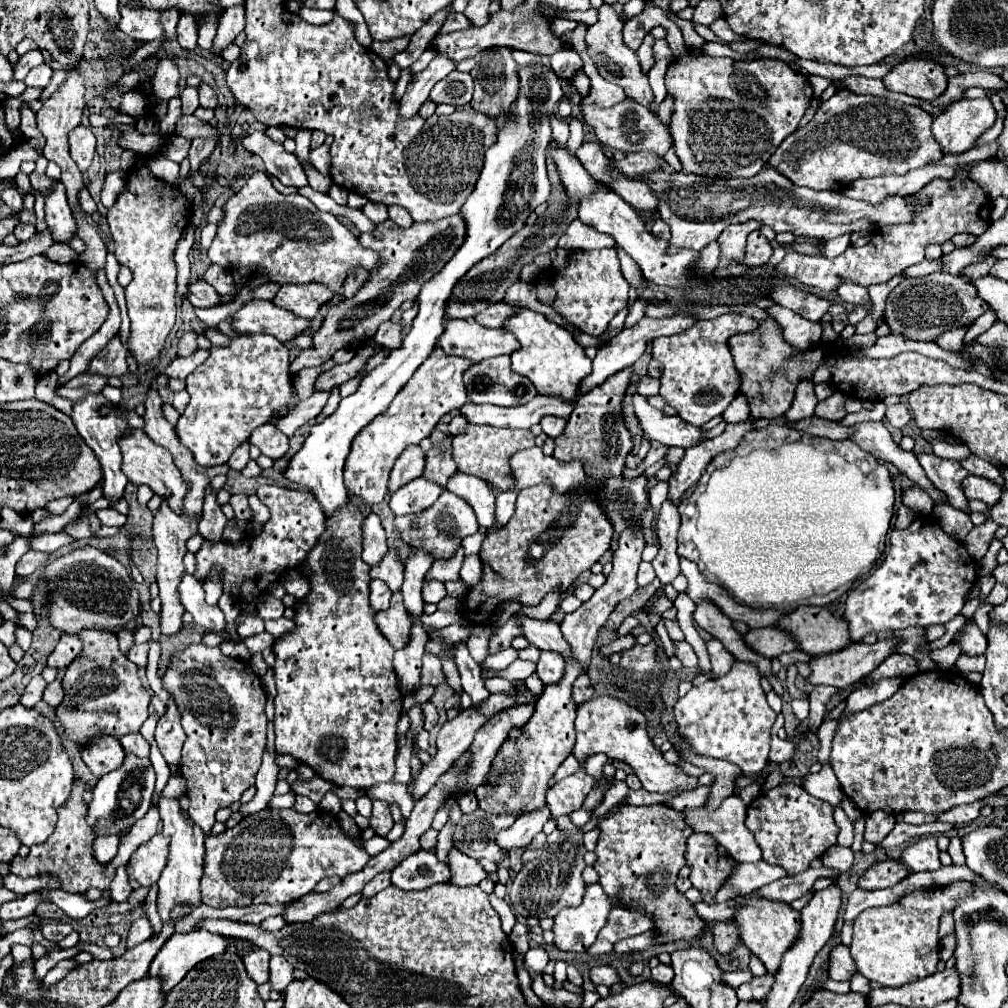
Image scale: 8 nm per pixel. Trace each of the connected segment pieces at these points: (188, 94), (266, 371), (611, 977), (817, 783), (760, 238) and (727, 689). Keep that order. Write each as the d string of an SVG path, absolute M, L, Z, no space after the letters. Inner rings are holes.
M186 87L181 93L182 114L192 115L199 105L199 88Z
M238 335L226 347L210 347L210 357L186 377L190 403L176 425L180 441L194 453L200 465L212 467L214 463L226 463L238 445L248 443L256 427L270 423L272 417L288 415L294 393L288 355L288 347L270 335Z
M602 965L602 967L592 967L590 969L590 981L594 985L606 985L606 987L612 987L616 981L618 981L618 975L612 967L608 965Z
M822 765L822 771L818 773L808 773L802 777L802 786L810 795L828 801L830 805L836 805L844 793L838 785L838 779L834 777L832 769L828 765Z
M752 231L752 233L748 235L746 255L742 257L740 265L760 267L760 265L766 265L770 257L772 257L772 245L768 243L768 239L766 239L760 231Z
M736 661L734 669L722 679L692 687L674 705L674 721L678 733L688 741L690 753L730 761L738 765L744 775L756 775L766 767L772 739L770 729L776 721L776 713L766 703L766 695L760 687L760 673L754 665Z

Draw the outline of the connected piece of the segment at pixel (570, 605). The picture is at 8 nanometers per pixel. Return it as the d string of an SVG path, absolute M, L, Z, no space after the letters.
M566 594L560 601L560 608L567 614L575 611L583 604L572 594Z

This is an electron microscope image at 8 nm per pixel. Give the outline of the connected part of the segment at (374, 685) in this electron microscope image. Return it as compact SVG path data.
M348 503L326 517L326 531L310 549L300 573L310 581L310 593L298 599L294 607L296 627L274 641L276 663L272 665L276 681L276 751L288 753L310 765L320 777L334 785L370 789L376 783L390 781L396 765L396 723L402 715L402 693L394 673L394 649L380 633L370 607L370 567L362 561L362 523L364 515L356 503Z

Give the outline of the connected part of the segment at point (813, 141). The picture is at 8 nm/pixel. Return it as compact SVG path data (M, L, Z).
M838 91L832 99L818 107L814 119L804 129L796 129L794 135L788 135L782 141L778 151L770 157L768 165L774 165L774 169L786 175L794 185L804 185L816 191L844 191L852 181L862 177L880 177L888 173L904 175L910 169L940 161L942 149L938 149L938 143L930 133L930 125L932 117L918 107L884 97Z

